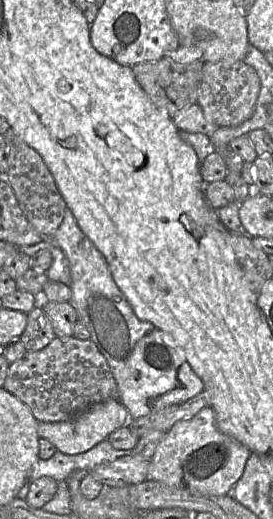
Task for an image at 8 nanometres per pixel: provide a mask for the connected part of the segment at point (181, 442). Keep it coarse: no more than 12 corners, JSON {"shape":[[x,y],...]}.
{"shape":[[213,407],[176,422],[148,479],[228,495],[251,453]]}

